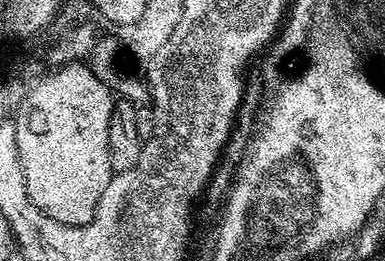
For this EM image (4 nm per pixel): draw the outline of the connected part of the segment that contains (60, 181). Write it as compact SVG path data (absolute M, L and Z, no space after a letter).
M70 61L41 73L29 86L24 118L20 118L16 135L30 200L46 216L81 226L94 216L114 173L108 144L114 97L91 65Z

